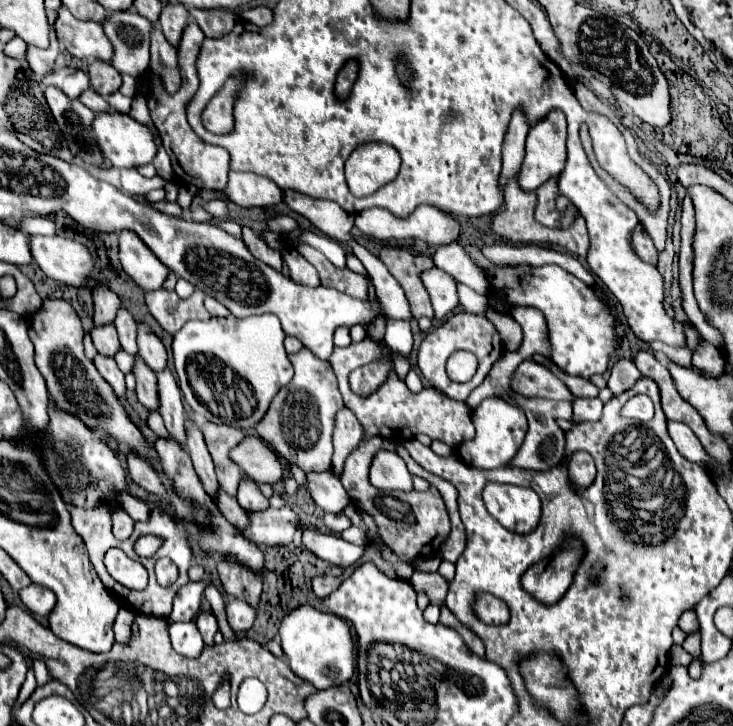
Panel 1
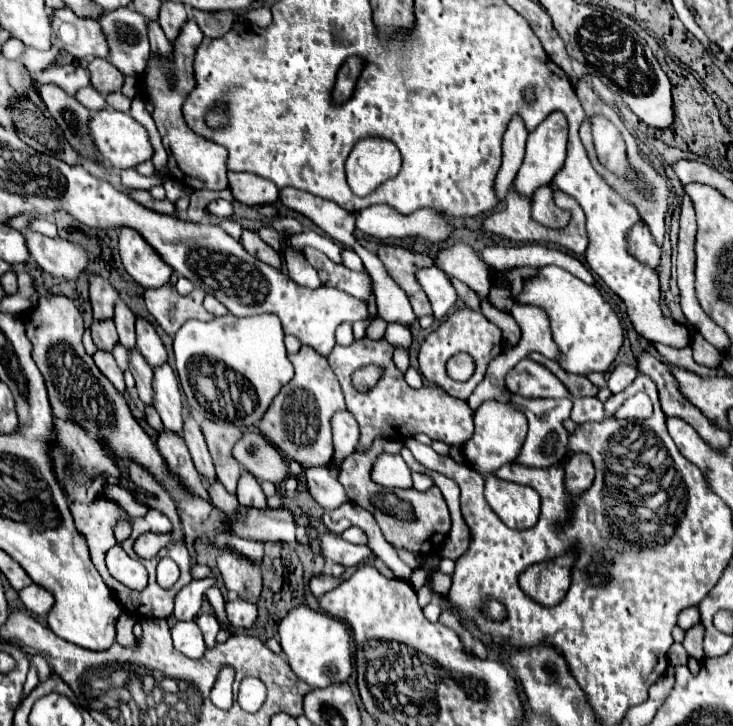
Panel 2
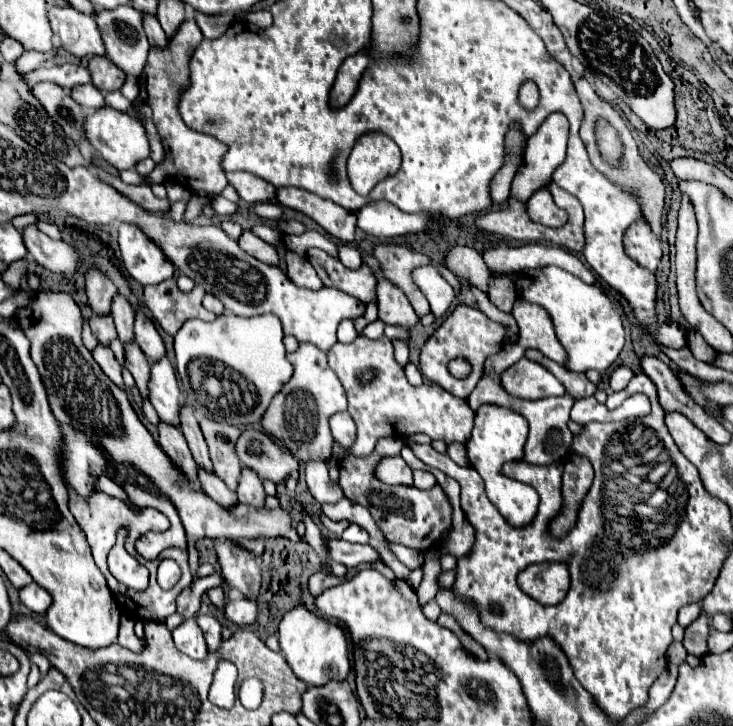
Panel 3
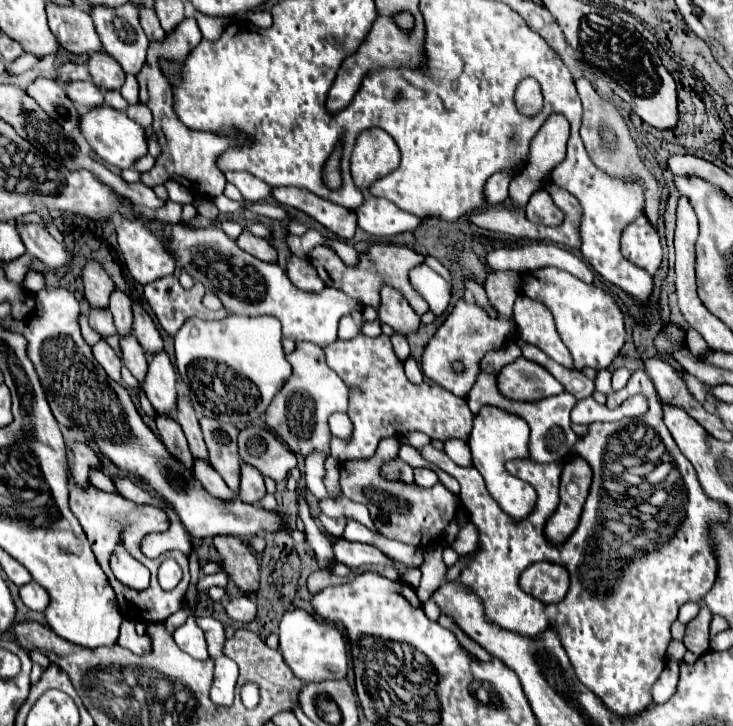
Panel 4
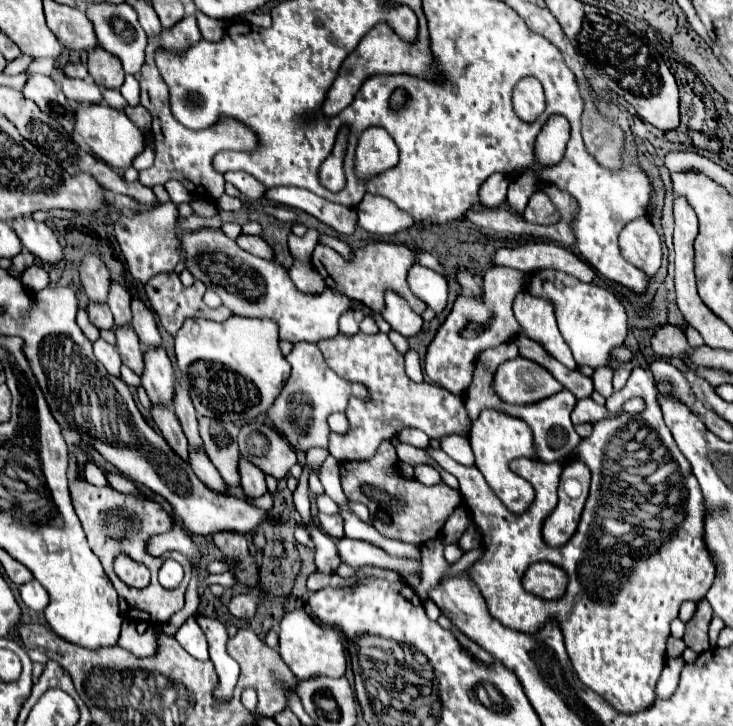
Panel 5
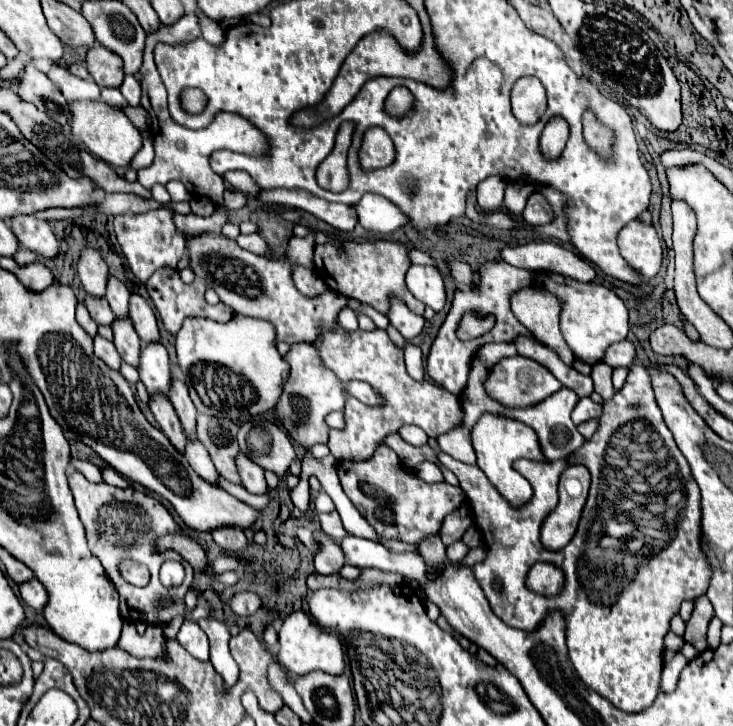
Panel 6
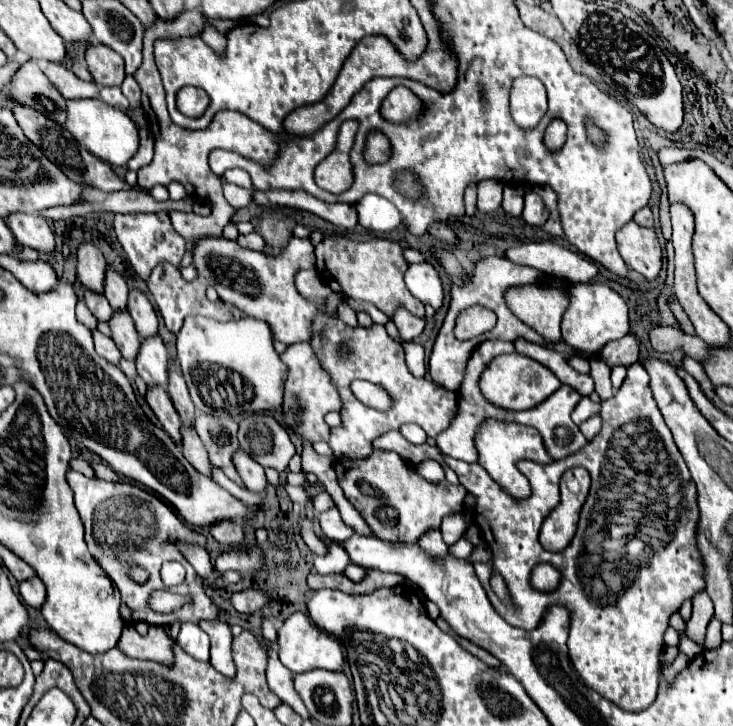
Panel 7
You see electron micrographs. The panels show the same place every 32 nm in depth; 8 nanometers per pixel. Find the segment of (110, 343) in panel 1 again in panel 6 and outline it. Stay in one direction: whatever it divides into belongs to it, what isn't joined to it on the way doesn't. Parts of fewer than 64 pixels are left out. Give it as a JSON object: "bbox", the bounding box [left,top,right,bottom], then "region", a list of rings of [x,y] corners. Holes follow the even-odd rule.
{"bbox":[86,300,114,326],"region":[[[86,300],[86,308],[98,326],[112,326],[114,316],[106,300]]]}

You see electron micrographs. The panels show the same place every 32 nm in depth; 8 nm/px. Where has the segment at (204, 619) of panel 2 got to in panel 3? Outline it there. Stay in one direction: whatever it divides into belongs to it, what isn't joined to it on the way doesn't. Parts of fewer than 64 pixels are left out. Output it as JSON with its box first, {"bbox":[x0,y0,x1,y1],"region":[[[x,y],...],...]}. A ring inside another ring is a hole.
{"bbox":[196,616,222,650],"region":[[[196,616],[196,622],[198,622],[198,626],[200,626],[202,632],[204,632],[208,650],[216,650],[218,644],[222,642],[222,640],[220,640],[220,630],[222,630],[220,622],[218,622],[214,616]]]}

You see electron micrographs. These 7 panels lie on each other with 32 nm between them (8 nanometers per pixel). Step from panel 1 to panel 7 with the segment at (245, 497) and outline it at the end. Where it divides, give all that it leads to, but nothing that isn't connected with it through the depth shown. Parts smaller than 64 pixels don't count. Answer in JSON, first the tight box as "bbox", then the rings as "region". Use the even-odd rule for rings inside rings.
{"bbox":[234,450,266,492],"region":[[[240,450],[234,456],[234,464],[236,464],[236,470],[238,470],[244,486],[250,492],[264,492],[266,476],[264,476],[264,468],[260,468],[260,464],[256,464],[252,458],[244,456],[244,452],[240,452]]]}

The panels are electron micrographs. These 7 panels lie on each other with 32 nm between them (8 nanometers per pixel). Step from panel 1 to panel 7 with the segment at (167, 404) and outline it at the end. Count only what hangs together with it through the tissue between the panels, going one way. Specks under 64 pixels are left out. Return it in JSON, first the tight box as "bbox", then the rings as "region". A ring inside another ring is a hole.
{"bbox":[136,336,168,388],"region":[[[154,336],[152,340],[142,340],[140,352],[136,358],[136,368],[140,378],[146,382],[148,388],[162,386],[166,388],[168,384],[168,350],[162,344],[160,336]]]}

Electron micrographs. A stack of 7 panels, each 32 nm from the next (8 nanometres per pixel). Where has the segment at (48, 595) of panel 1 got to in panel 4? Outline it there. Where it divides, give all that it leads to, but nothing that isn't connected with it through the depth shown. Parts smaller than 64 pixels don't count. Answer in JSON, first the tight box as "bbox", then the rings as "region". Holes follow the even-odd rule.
{"bbox":[20,582,50,612],"region":[[[30,582],[24,588],[20,588],[20,598],[34,612],[44,612],[50,604],[48,592],[38,582]]]}

